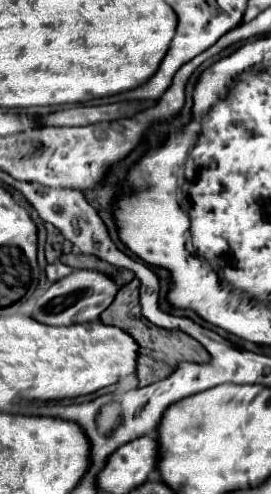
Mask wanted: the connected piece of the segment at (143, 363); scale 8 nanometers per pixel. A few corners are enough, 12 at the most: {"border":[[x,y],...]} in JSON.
{"border":[[139,281],[119,289],[101,323],[139,343],[139,387],[171,375],[169,331],[141,315]]}

